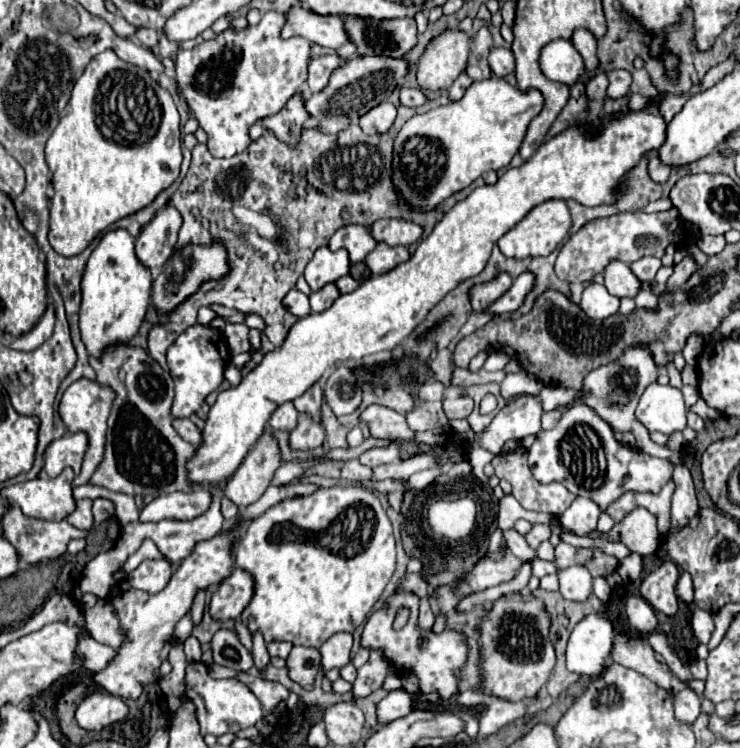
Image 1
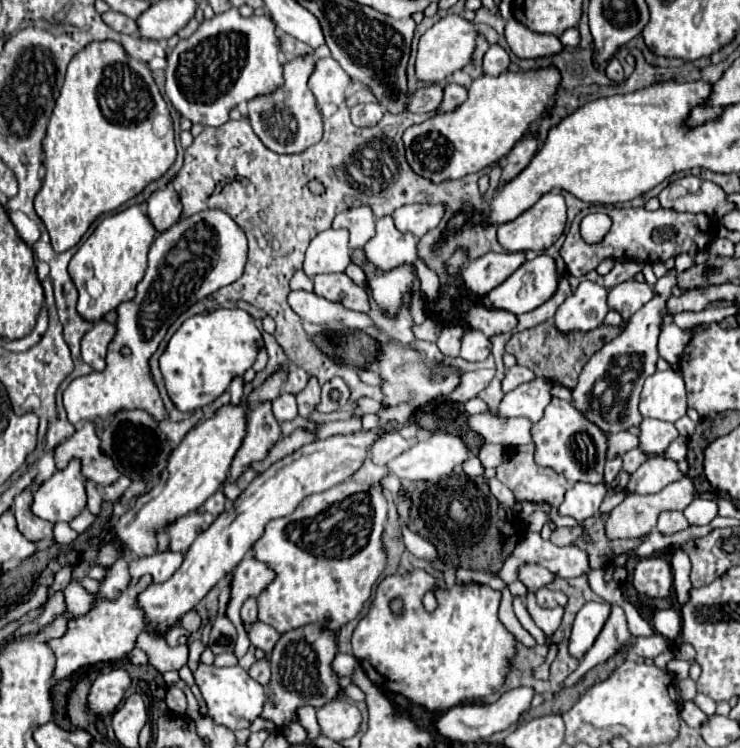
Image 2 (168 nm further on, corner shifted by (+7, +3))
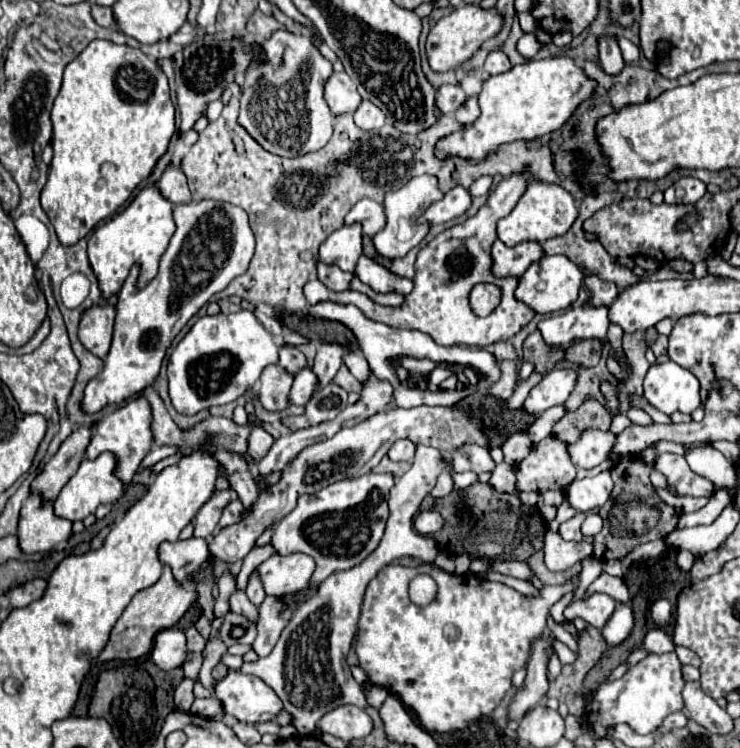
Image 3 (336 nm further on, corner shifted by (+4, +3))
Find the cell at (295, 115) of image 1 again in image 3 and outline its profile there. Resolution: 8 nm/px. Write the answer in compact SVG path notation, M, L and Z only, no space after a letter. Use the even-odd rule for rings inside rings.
M276 31L262 43L268 61L252 63L246 71L238 123L270 153L298 157L322 149L332 137L332 113L322 97L322 85L332 63L304 35Z

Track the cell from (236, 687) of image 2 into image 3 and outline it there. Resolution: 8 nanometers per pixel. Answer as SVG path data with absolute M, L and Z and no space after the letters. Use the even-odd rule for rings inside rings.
M234 669L214 683L214 693L224 713L242 723L266 723L282 711L280 697L262 679Z

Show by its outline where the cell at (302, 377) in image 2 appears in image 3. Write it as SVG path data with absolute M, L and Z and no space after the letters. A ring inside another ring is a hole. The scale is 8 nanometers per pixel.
M280 347L280 361L278 363L288 373L296 375L300 369L306 367L306 357L296 347Z

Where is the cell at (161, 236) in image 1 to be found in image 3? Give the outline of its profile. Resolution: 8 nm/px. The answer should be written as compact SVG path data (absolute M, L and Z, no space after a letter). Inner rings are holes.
M170 167L162 173L160 181L158 181L158 189L160 193L164 193L164 197L168 197L168 201L172 201L174 205L184 205L188 201L192 201L190 197L190 189L186 183L186 177L182 173L180 167Z

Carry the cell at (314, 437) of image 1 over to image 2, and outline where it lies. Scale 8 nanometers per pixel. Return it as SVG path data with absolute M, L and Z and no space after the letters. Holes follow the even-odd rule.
M311 375L307 387L305 387L301 393L297 393L297 405L299 405L299 415L301 415L301 417L309 419L309 413L315 411L315 407L317 407L319 393L321 393L321 385L319 385L317 377Z

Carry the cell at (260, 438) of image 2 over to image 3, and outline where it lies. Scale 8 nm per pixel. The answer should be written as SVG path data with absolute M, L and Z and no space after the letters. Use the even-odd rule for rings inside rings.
M268 365L258 381L258 399L266 411L284 411L288 407L288 391L292 375L280 365Z

